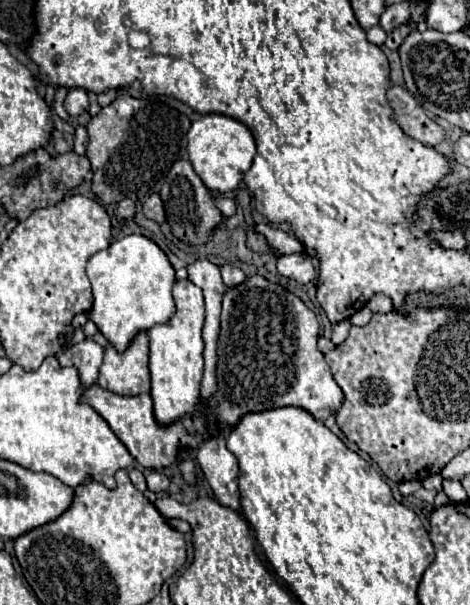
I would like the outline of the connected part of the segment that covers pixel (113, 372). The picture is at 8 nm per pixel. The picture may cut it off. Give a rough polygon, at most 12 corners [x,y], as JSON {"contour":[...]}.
{"contour":[[149,336],[105,348],[97,384],[121,396],[149,392]]}

